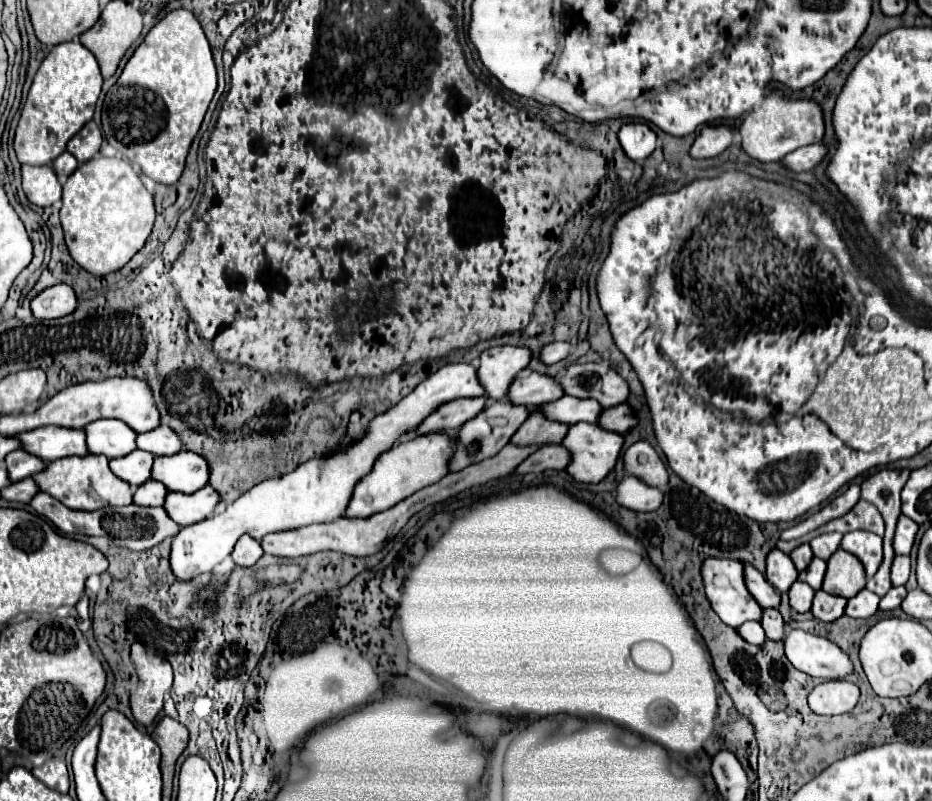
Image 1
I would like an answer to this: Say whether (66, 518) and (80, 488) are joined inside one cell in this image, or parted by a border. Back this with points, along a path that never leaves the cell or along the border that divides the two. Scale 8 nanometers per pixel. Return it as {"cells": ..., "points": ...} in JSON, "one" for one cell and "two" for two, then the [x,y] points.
{"cells":"two","points":[[41,492],[49,493],[52,497],[58,499],[60,503],[66,505],[66,507],[78,511],[97,511],[107,506],[133,504]]}

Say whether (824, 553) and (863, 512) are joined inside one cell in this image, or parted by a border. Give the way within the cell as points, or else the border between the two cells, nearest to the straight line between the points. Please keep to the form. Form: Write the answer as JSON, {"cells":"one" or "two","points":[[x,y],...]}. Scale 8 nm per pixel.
{"cells":"two","points":[[810,544],[810,541],[812,541],[814,537],[819,537],[820,535],[826,533],[838,532],[843,534]]}

